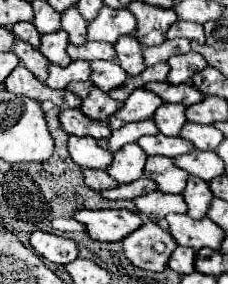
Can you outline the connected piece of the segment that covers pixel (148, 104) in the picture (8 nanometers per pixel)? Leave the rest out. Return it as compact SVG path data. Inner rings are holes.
M136 89L124 101L122 109L116 111L114 115L110 115L108 125L110 125L110 129L118 129L118 127L124 127L126 123L132 123L132 121L152 119L154 111L160 105L162 105L162 99L158 99L158 95L154 95L146 89Z

